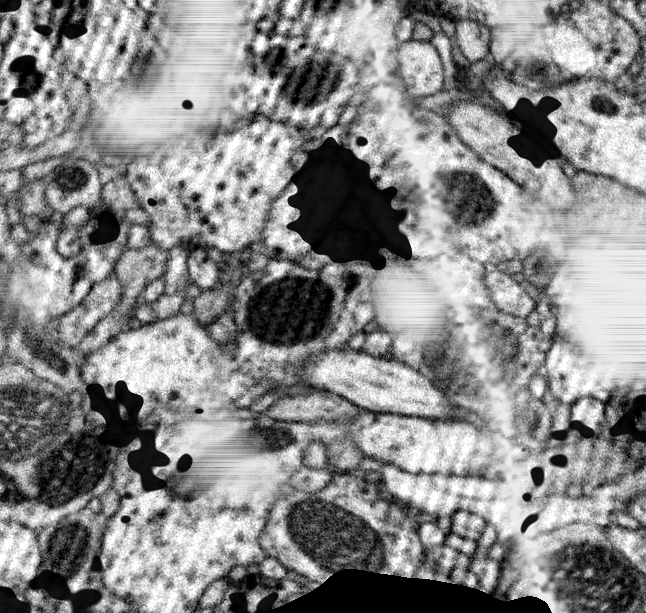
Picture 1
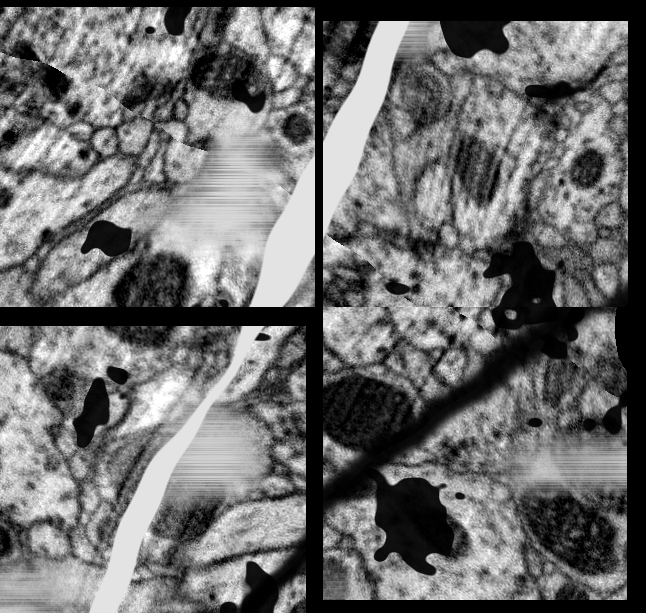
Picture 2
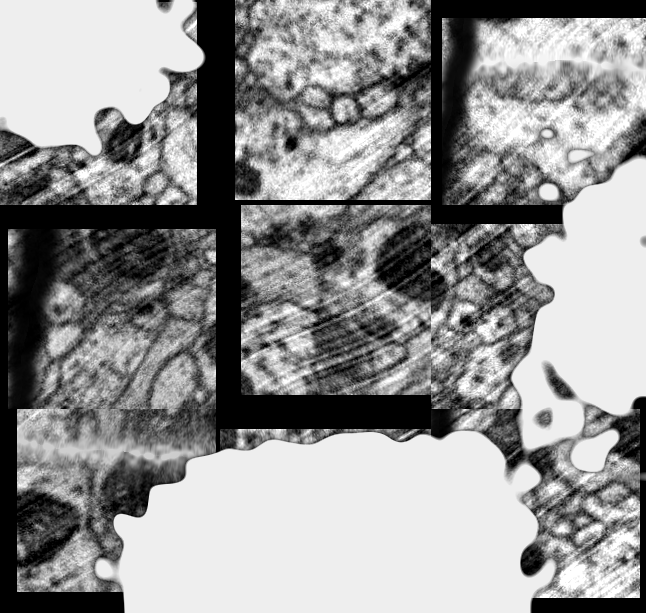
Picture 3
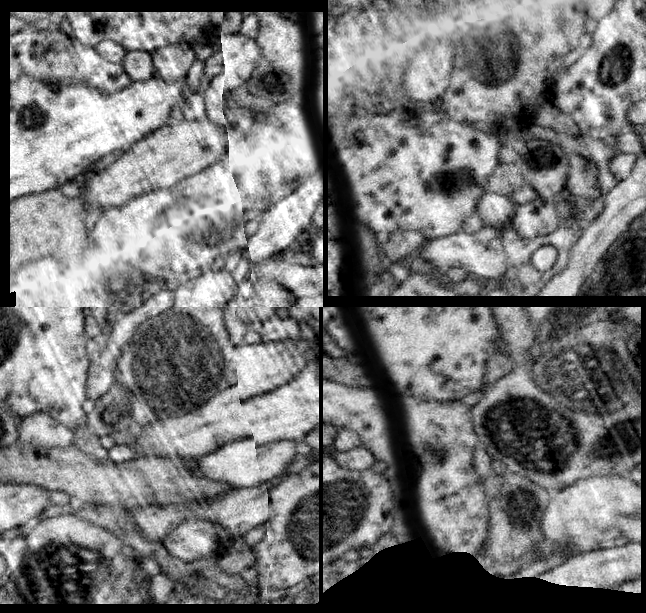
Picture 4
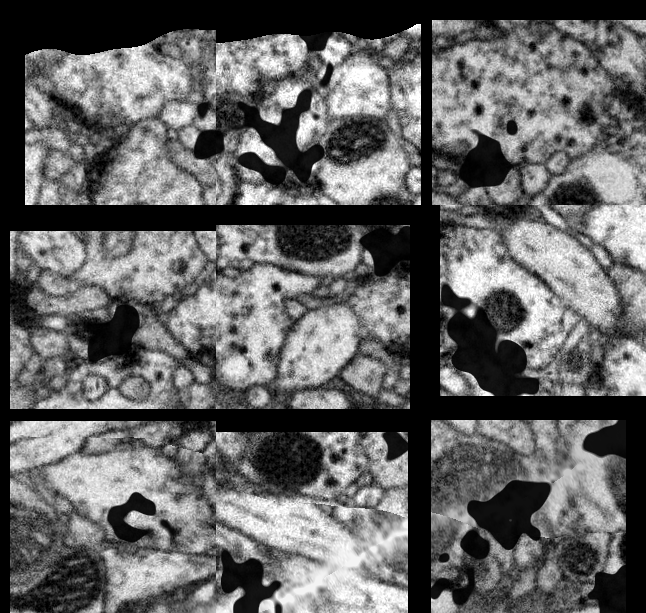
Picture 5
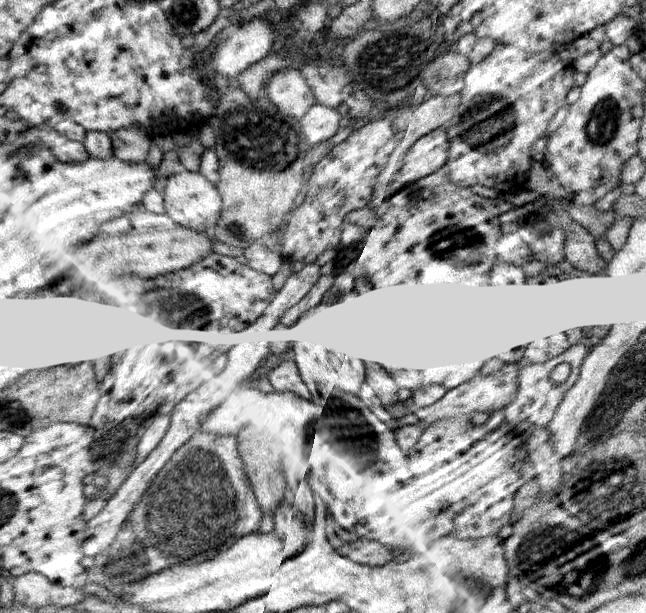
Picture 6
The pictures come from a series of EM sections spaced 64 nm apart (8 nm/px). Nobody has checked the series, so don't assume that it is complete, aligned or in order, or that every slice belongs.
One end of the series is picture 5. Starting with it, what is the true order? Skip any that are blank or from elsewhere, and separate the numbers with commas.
5, 1, 2, 4, 6, 3

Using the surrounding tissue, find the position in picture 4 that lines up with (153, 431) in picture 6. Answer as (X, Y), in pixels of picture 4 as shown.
(157, 301)

